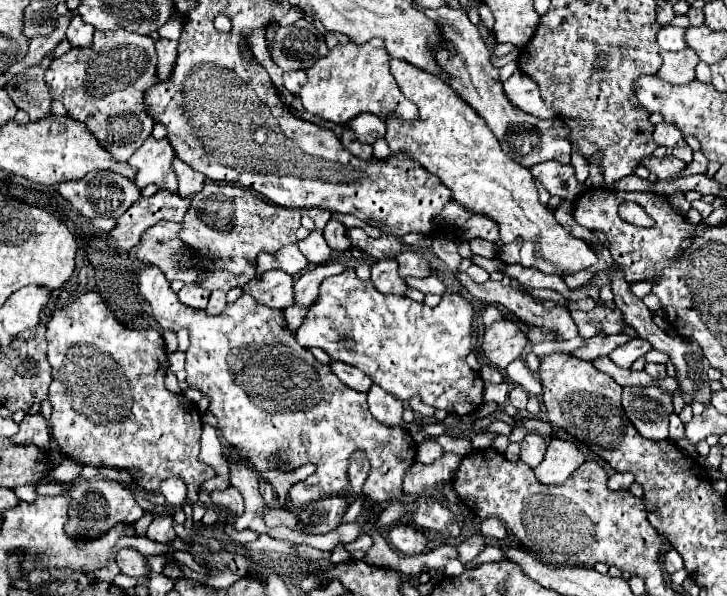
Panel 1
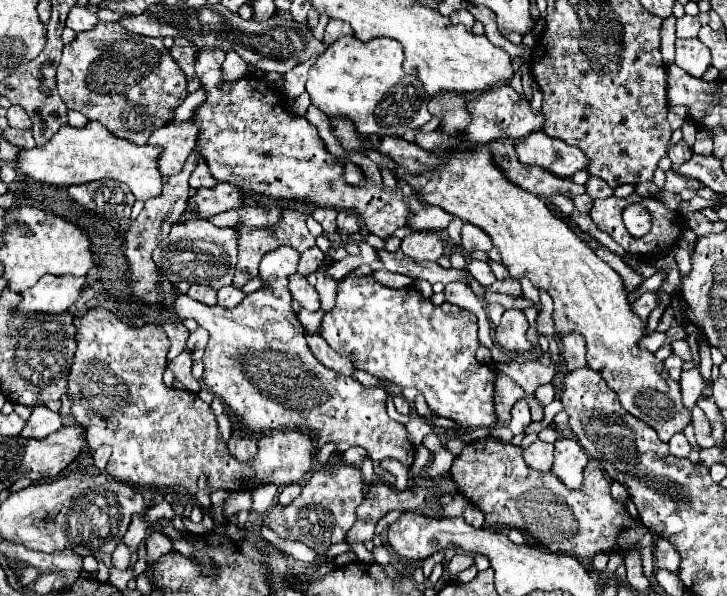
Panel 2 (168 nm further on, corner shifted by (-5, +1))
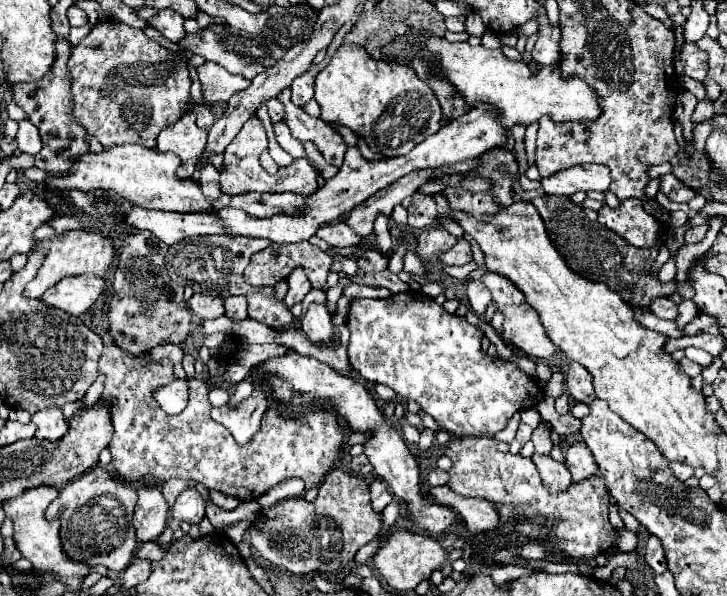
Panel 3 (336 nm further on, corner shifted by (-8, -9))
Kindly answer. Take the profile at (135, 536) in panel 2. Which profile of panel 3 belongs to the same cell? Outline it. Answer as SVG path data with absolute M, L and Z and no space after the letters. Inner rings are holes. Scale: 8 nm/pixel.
M145 485L137 491L139 501L133 515L133 525L137 531L137 543L143 545L151 539L157 539L165 527L169 517L169 505L155 485Z

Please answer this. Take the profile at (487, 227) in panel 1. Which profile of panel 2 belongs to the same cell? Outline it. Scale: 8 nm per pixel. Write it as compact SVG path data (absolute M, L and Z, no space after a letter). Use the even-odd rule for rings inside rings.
M464 223L462 227L462 249L464 251L474 251L474 249L480 249L480 251L490 251L492 249L492 239L478 227L470 225L470 223Z

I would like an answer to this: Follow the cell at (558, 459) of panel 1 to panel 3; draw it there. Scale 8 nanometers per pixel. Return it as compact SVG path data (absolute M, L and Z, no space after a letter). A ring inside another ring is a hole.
M585 443L571 445L565 453L565 463L567 463L567 469L575 483L585 481L587 477L597 473L597 463L595 463L595 459L591 459L591 451L587 451Z

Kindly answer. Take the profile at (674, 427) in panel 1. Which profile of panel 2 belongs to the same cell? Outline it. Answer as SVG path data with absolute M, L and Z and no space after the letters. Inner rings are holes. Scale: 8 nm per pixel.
M676 433L676 435L670 439L668 445L670 445L670 455L676 457L676 459L688 459L688 455L690 455L690 451L692 451L692 447L690 447L690 443L686 441L684 433Z

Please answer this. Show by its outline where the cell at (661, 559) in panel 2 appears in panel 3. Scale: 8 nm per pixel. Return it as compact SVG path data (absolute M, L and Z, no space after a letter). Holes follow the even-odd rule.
M649 535L649 541L645 545L645 551L643 551L643 557L647 561L647 565L655 571L655 573L665 573L667 571L667 561L665 561L665 551L659 543L659 539L655 539L653 535Z

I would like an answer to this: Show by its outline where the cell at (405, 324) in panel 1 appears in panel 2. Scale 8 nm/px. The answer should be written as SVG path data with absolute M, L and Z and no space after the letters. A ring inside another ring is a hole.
M370 275L346 277L338 283L336 307L322 317L320 333L336 353L352 357L354 363L360 363L362 371L368 371L374 377L390 381L398 387L418 389L436 415L452 419L460 429L488 427L496 419L494 383L498 375L494 369L490 369L486 363L478 363L474 357L476 349L480 347L478 325L476 315L468 309L452 303L434 305L430 299L422 297L416 287L390 289L374 281Z

